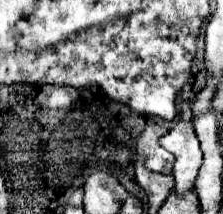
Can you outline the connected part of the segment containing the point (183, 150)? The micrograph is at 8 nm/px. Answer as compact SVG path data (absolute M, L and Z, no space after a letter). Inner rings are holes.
M181 101L181 117L177 117L173 129L159 139L161 147L175 155L175 189L177 193L185 193L193 187L197 171L203 163L203 153L199 149L199 141L193 131L193 113L191 101Z

